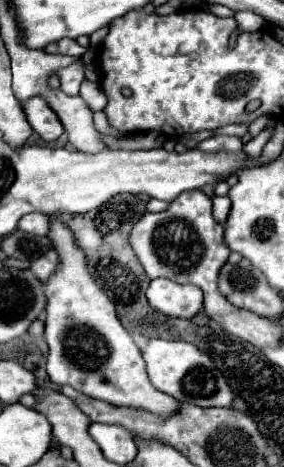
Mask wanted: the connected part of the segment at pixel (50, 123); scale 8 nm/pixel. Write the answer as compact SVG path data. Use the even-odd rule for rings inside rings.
M31 97L31 101L25 103L25 115L33 131L39 133L43 141L55 141L63 133L63 125L59 125L59 117L55 117L53 109L43 101L43 97Z

